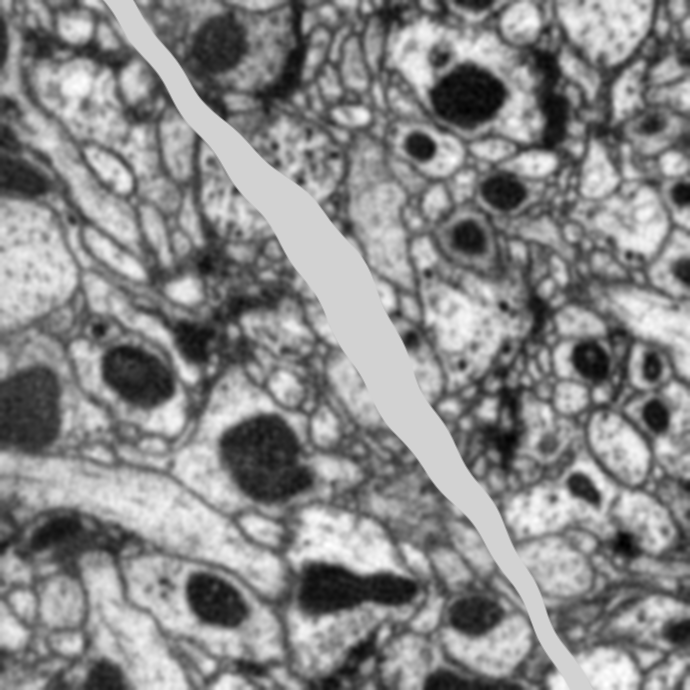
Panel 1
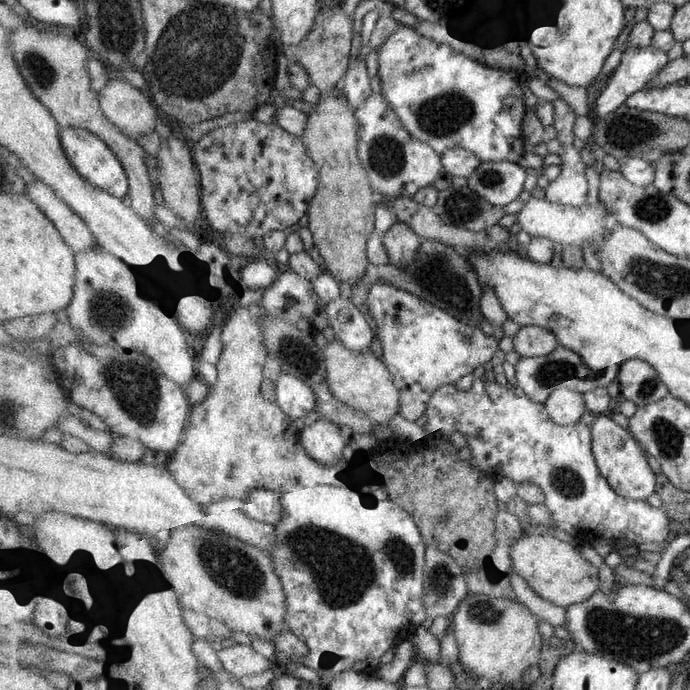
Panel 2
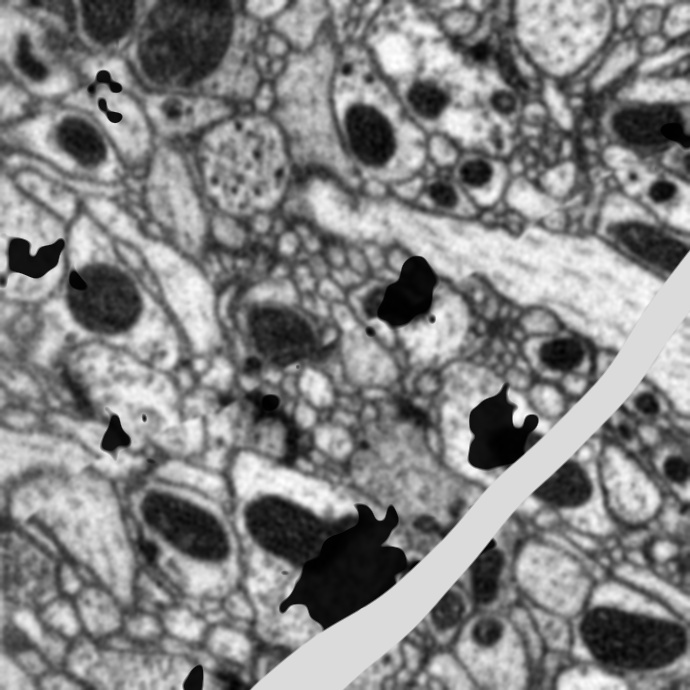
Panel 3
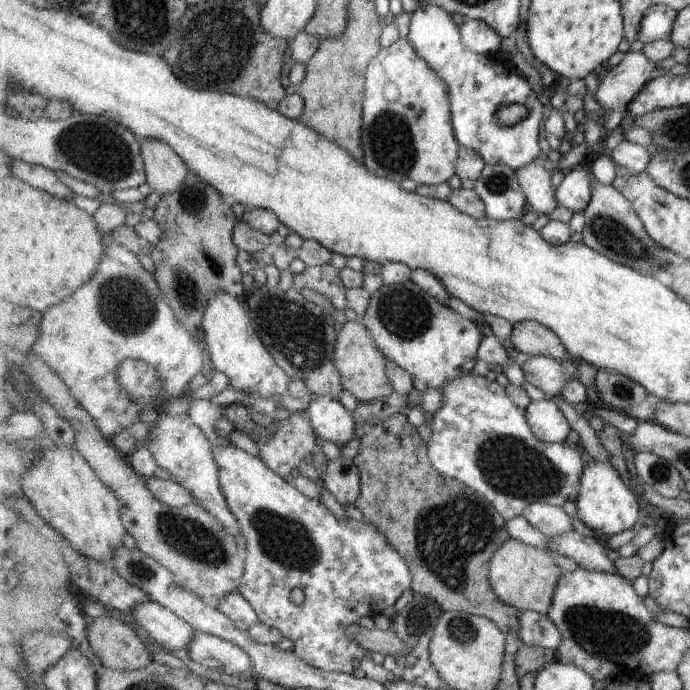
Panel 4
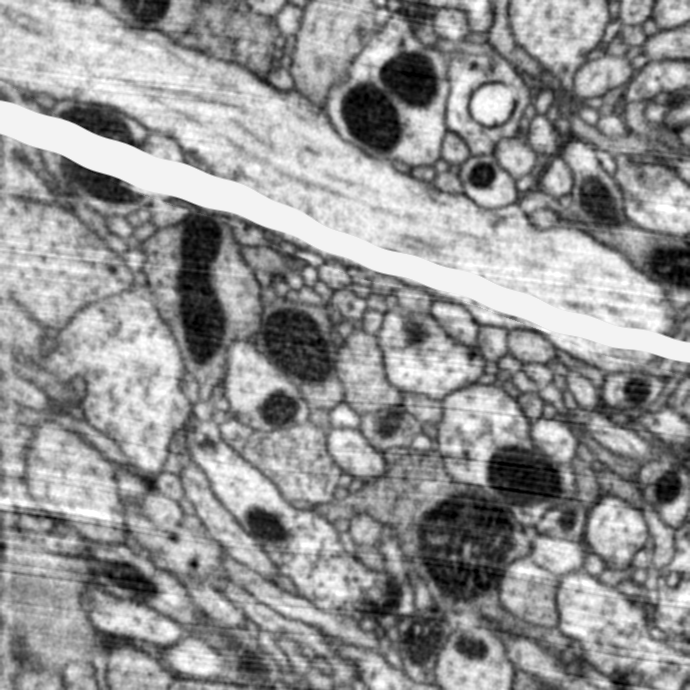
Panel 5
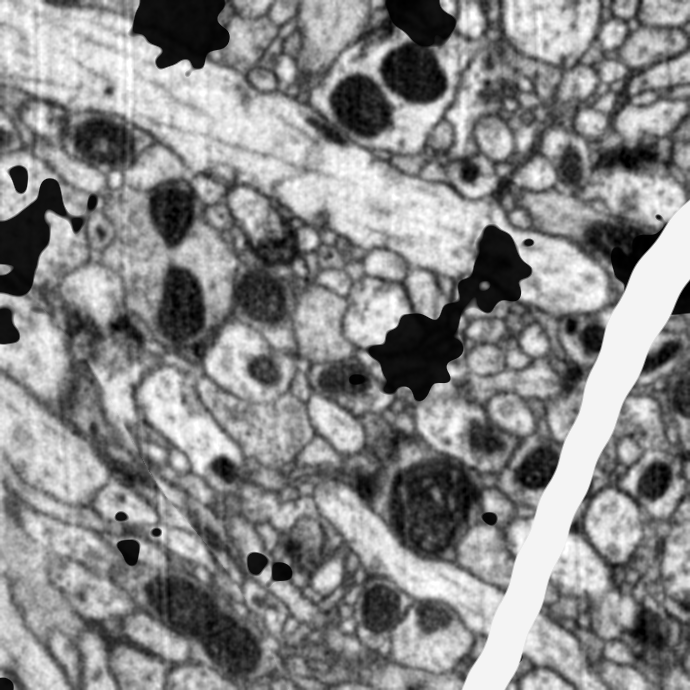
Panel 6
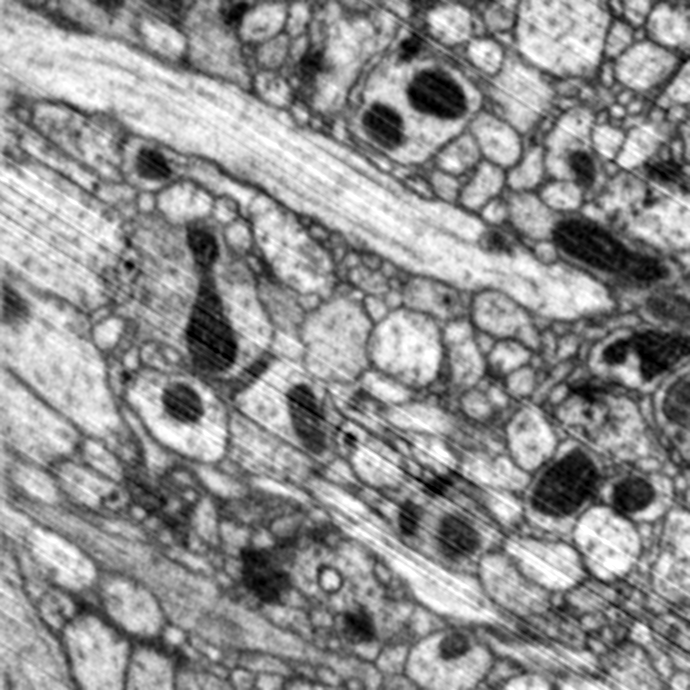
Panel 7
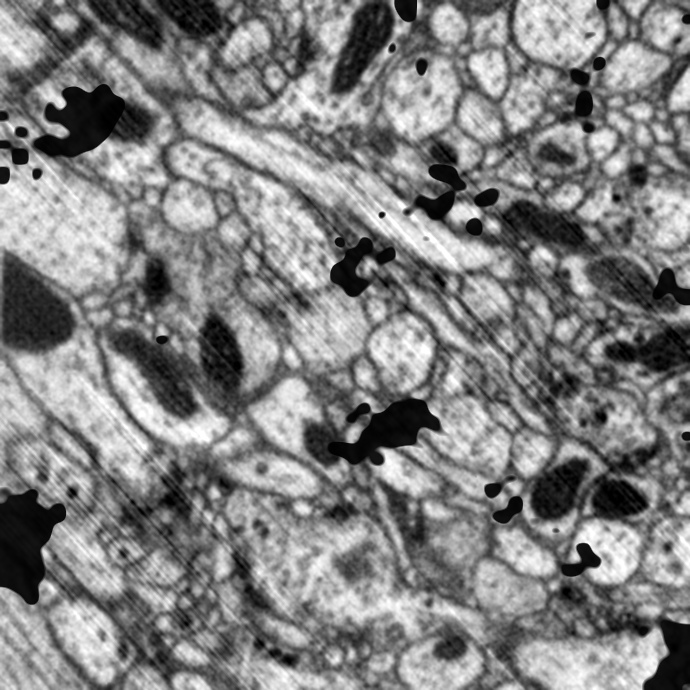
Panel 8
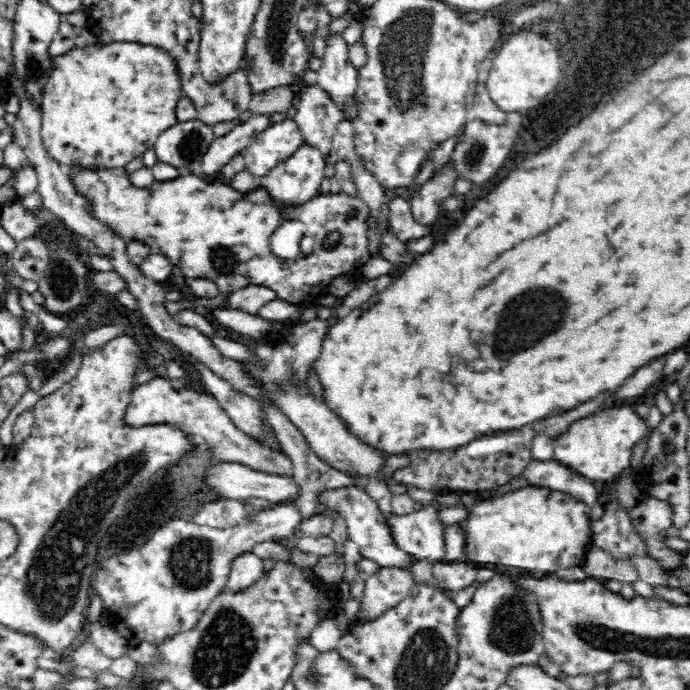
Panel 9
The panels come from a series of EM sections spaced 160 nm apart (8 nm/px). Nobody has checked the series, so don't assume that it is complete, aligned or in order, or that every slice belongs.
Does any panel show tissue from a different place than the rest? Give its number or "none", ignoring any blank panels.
9

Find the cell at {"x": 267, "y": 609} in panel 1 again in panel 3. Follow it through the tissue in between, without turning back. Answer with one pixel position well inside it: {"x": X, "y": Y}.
{"x": 188, "y": 537}

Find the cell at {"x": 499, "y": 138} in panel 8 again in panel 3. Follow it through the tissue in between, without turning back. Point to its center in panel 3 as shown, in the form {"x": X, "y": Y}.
{"x": 525, "y": 196}

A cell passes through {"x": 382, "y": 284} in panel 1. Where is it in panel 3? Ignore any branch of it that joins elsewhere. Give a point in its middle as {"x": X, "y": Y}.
{"x": 343, "y": 314}

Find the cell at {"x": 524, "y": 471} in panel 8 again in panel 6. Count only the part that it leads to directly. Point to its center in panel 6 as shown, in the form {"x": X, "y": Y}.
{"x": 509, "y": 412}

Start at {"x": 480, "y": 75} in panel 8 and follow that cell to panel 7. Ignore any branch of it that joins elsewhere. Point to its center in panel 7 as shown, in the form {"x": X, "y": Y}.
{"x": 486, "y": 55}

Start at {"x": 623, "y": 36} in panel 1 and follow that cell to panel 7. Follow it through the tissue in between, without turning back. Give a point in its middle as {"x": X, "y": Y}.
{"x": 563, "y": 23}

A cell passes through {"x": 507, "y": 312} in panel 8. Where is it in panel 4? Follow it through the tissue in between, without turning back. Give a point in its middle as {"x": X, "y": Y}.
{"x": 531, "y": 338}

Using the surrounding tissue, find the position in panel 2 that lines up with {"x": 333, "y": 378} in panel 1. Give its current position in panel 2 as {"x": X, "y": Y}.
{"x": 338, "y": 369}

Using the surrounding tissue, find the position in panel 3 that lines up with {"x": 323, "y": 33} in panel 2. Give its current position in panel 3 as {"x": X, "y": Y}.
{"x": 303, "y": 11}

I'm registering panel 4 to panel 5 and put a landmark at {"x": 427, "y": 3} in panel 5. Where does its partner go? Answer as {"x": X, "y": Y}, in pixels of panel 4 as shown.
{"x": 438, "y": 13}

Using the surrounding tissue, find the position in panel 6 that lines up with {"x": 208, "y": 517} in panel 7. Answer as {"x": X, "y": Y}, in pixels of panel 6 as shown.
{"x": 191, "y": 499}

